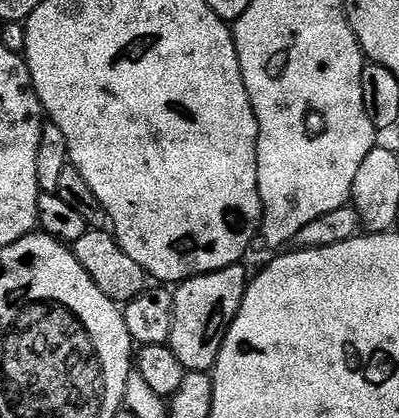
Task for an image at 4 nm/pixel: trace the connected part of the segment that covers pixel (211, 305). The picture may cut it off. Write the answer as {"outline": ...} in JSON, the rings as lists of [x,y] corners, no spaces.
{"outline":[[[237,263],[204,276],[194,276],[191,280],[183,281],[174,289],[175,313],[173,314],[173,330],[169,347],[173,350],[173,354],[177,354],[177,358],[181,358],[181,366],[185,366],[188,372],[210,373],[214,369],[221,346],[225,342],[228,330],[231,329],[231,323],[241,310],[243,295],[247,292],[249,272],[247,276],[243,267],[242,263]]]}

